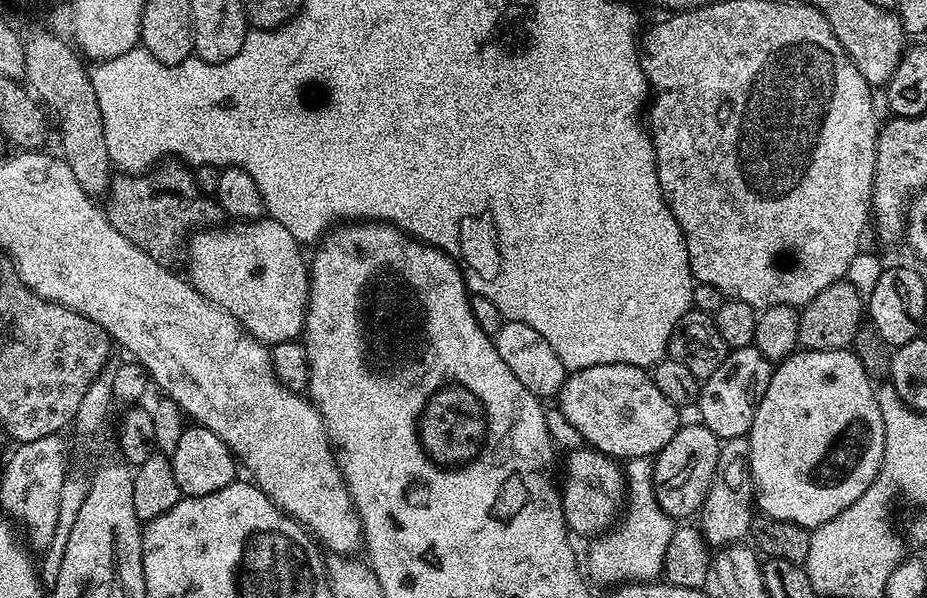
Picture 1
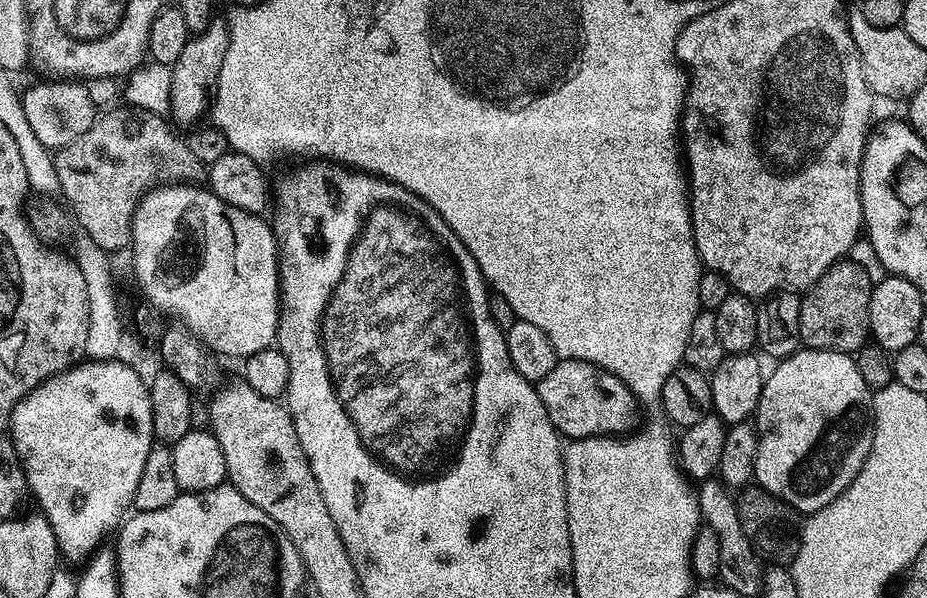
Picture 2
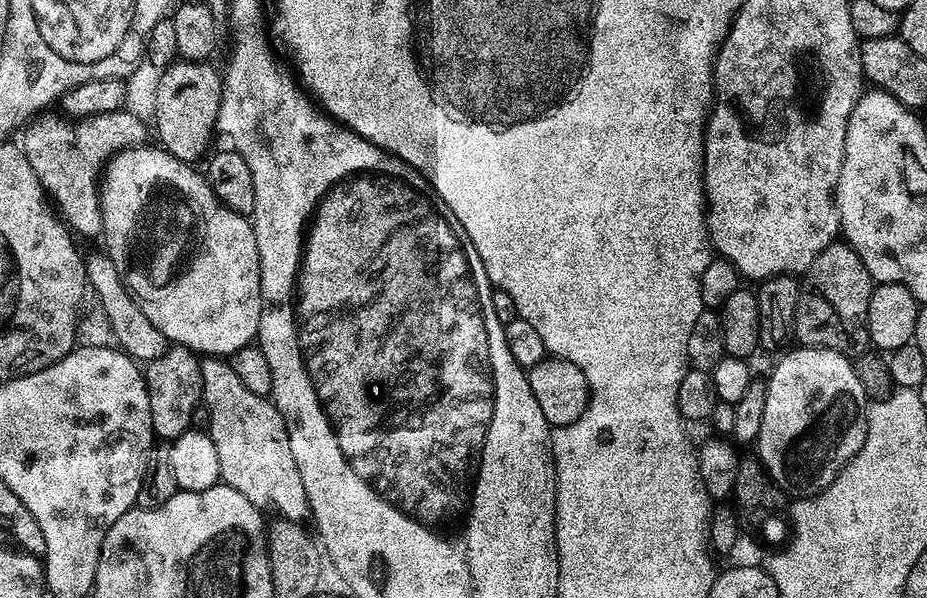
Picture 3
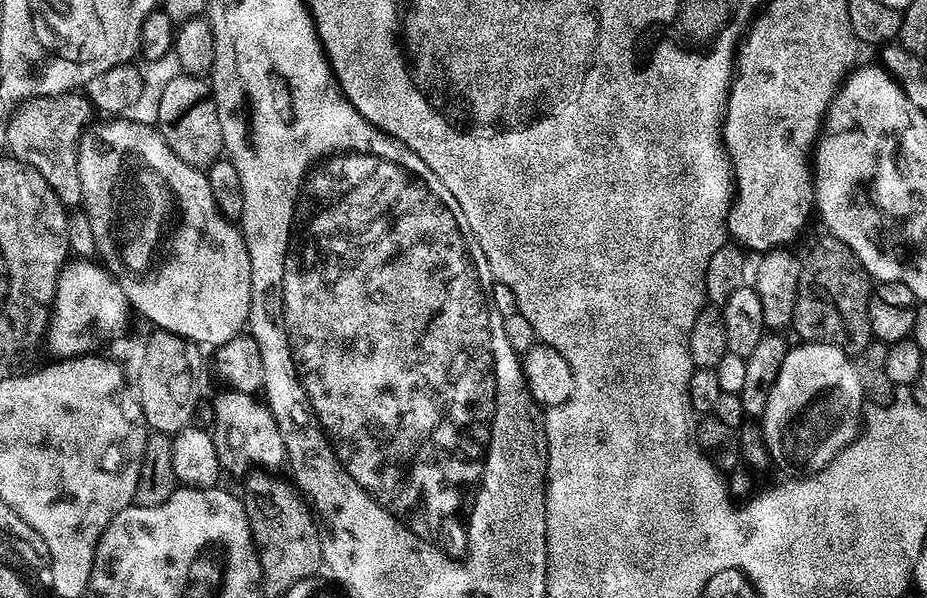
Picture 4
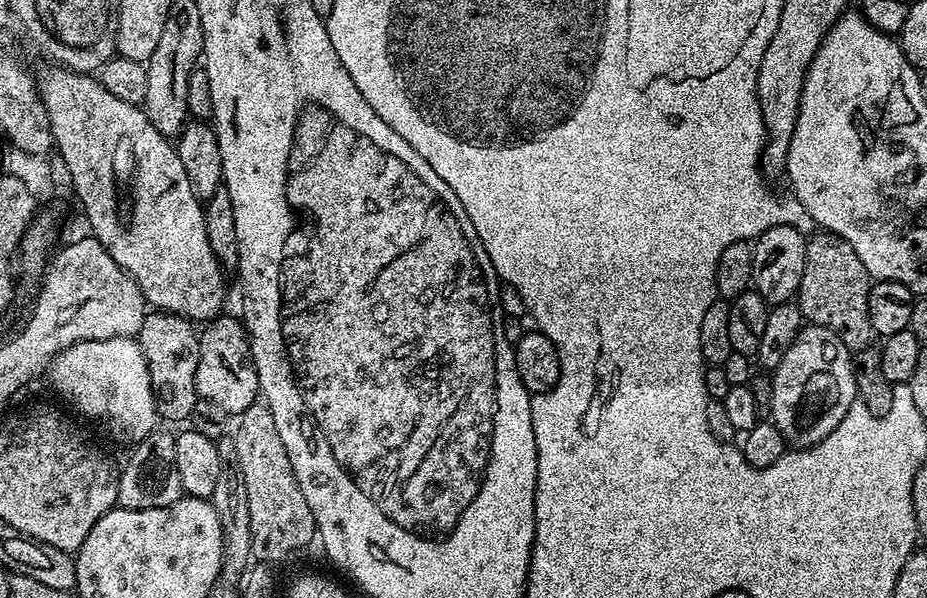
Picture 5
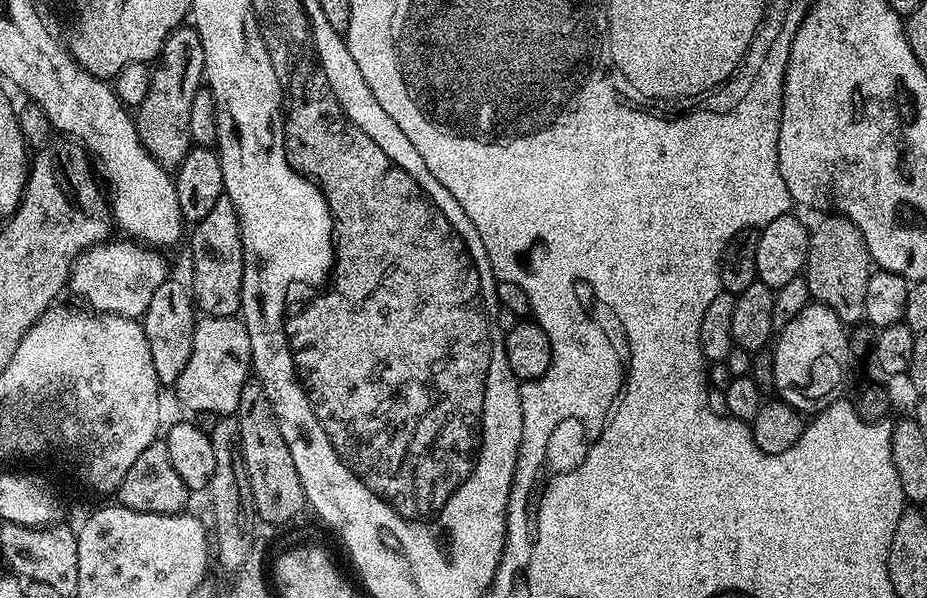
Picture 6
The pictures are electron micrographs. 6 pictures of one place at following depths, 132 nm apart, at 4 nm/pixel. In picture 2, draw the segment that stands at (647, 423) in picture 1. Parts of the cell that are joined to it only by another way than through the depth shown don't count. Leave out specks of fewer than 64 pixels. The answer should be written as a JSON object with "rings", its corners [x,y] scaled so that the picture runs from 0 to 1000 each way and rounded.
{"rings":[[[605,600],[598,619],[580,639],[580,654],[585,679],[589,679],[589,692],[593,692],[593,706],[605,731],[617,736],[631,736],[633,729],[665,732],[687,721],[691,671],[673,637],[643,609]]]}

